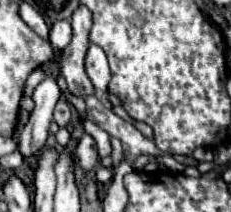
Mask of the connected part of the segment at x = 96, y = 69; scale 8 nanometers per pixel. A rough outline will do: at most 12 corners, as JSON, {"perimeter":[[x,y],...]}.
{"perimeter":[[94,43],[86,55],[86,73],[98,93],[110,83],[106,53]]}

